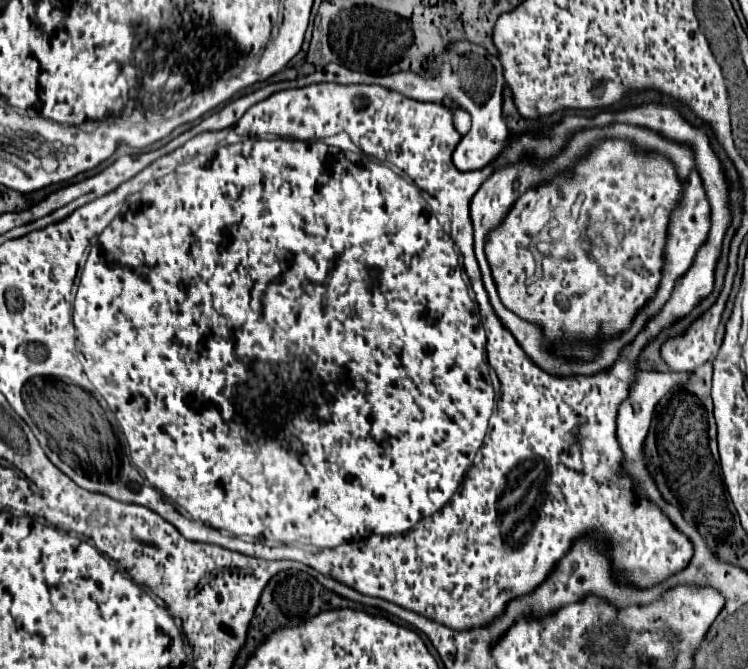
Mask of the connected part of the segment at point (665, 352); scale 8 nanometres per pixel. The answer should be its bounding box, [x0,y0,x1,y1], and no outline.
[660,273,732,371]

